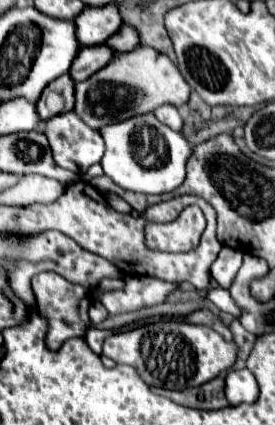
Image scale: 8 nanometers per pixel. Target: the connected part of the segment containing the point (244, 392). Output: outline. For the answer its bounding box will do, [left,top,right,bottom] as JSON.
[225,369,259,405]

